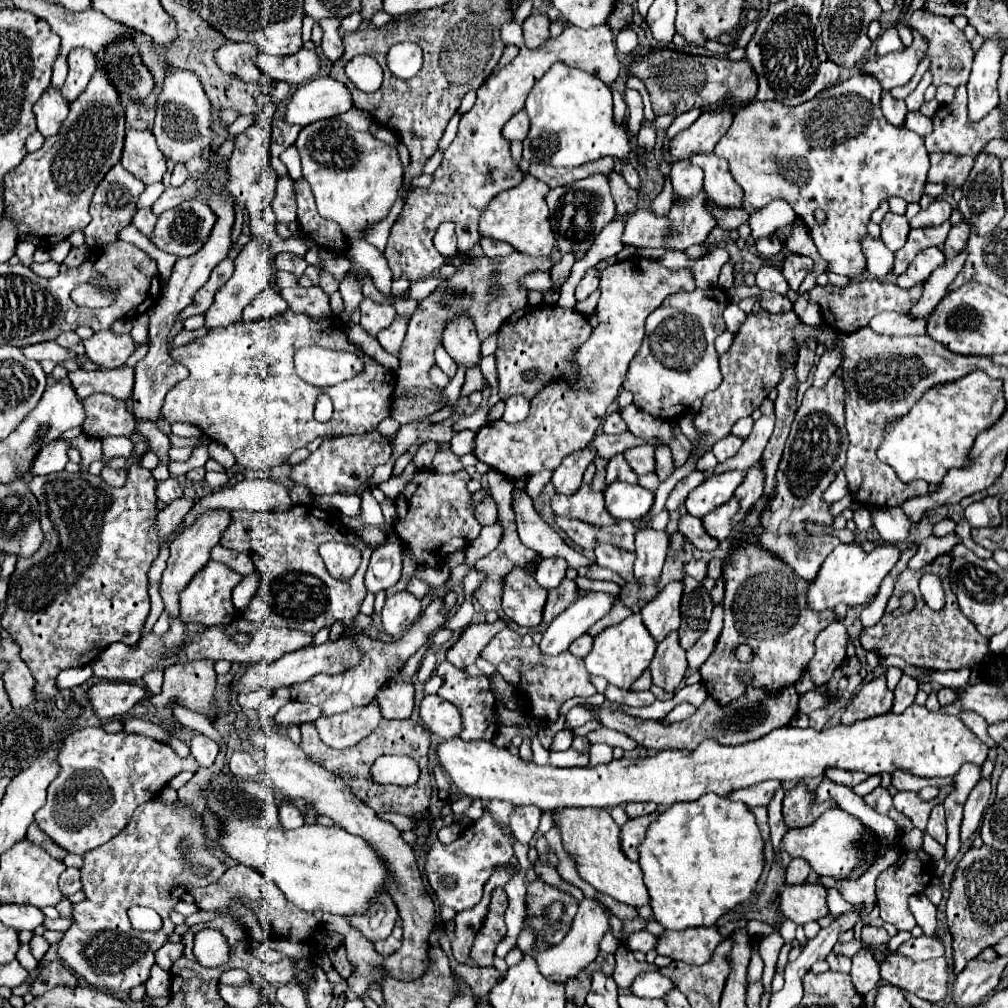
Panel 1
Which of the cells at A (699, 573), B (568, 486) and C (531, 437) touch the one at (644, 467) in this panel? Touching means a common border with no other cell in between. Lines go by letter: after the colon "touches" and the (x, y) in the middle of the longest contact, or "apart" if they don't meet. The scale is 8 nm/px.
A: apart
B: apart
C: apart

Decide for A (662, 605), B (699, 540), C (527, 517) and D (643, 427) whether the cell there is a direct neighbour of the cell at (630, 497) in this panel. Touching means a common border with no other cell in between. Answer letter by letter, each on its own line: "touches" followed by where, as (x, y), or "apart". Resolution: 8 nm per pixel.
A: apart
B: apart
C: apart
D: apart

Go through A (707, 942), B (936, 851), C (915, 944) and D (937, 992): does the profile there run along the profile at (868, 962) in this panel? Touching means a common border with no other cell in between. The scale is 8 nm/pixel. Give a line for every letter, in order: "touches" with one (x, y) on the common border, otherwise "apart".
A: apart
B: apart
C: apart
D: touches (879, 972)

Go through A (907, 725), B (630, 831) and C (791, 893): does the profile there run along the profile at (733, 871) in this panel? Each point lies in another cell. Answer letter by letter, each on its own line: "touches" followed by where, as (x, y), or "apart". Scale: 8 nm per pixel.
A: touches (696, 799)
B: touches (645, 836)
C: apart

